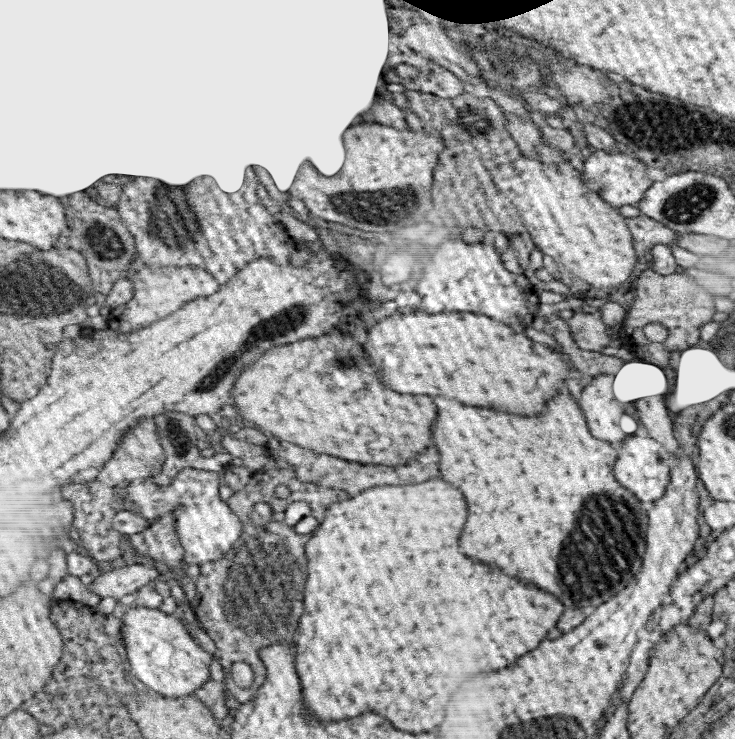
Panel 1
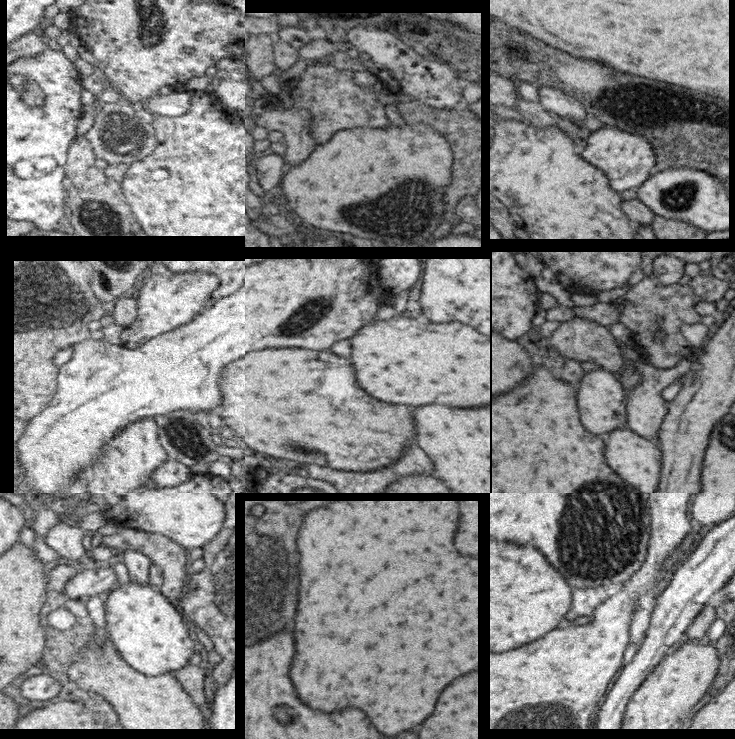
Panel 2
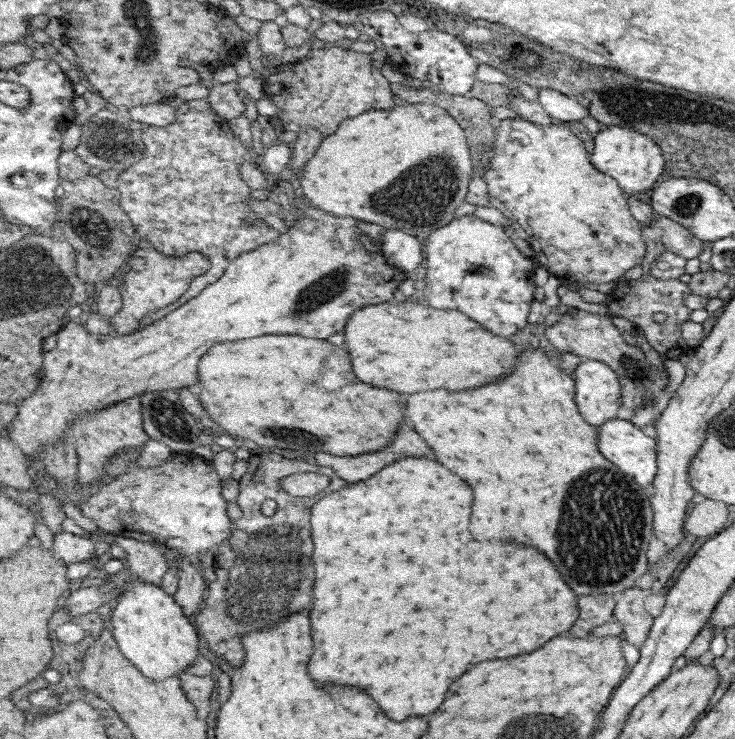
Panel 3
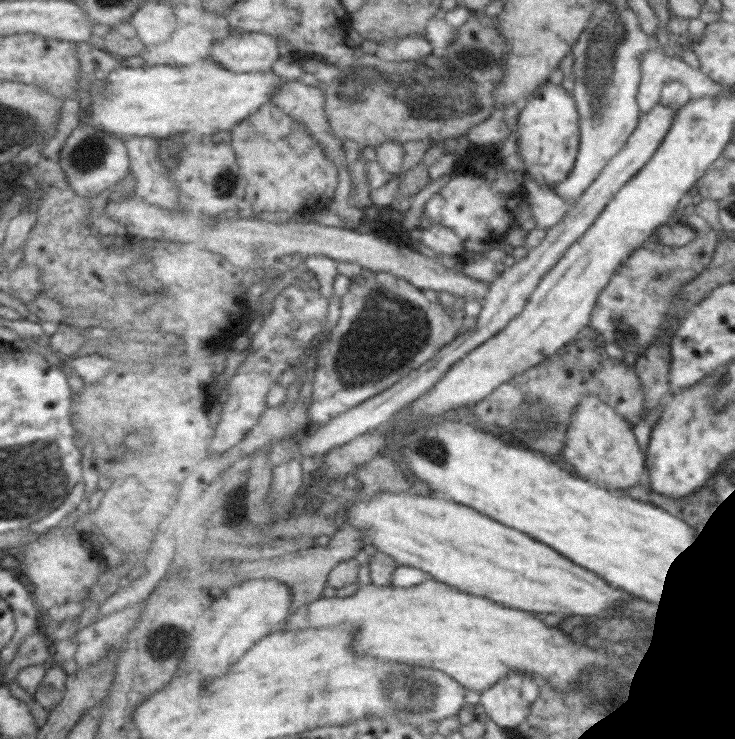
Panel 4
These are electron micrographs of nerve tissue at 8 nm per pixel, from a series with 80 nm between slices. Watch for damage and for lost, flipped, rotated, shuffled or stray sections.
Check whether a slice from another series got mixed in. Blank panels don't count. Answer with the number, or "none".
4

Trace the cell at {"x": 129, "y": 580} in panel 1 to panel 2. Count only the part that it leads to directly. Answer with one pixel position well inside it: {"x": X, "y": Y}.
{"x": 86, "y": 584}

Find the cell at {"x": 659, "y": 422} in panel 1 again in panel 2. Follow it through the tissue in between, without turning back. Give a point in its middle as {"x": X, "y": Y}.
{"x": 647, "y": 410}

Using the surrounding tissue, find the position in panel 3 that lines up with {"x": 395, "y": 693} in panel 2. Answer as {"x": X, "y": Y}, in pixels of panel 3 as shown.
{"x": 407, "y": 685}

